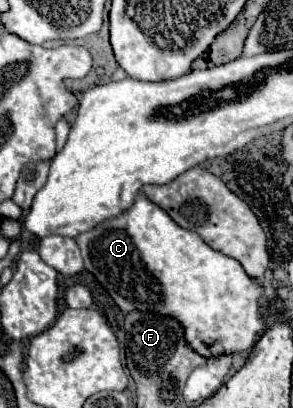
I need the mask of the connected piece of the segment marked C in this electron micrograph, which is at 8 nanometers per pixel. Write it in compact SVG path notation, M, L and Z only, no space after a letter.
M142 191L136 195L134 205L128 211L116 219L106 219L94 225L90 231L74 237L74 241L80 247L86 269L102 283L124 313L140 309L176 317L186 329L186 341L204 357L246 351L268 327L264 311L260 311L262 285L256 279L250 279L236 259L214 251L196 233L174 223L172 217L154 205Z

